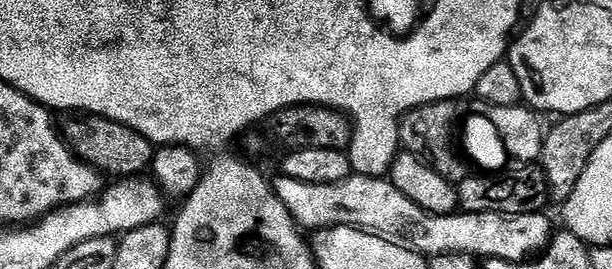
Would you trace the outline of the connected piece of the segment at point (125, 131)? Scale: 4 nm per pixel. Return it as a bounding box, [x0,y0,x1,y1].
[57,115,157,179]

